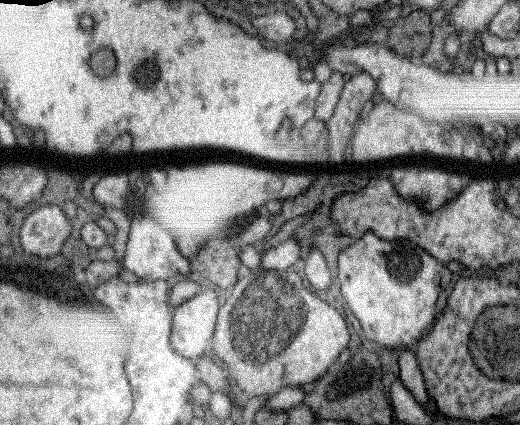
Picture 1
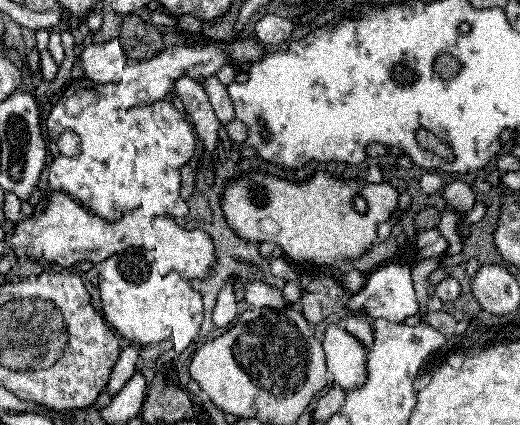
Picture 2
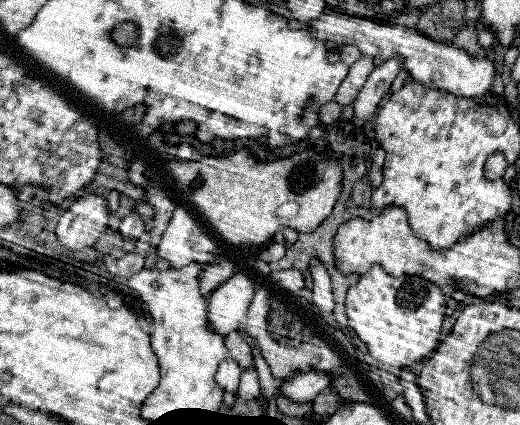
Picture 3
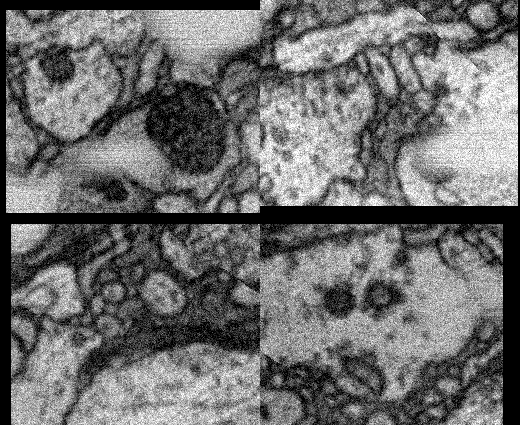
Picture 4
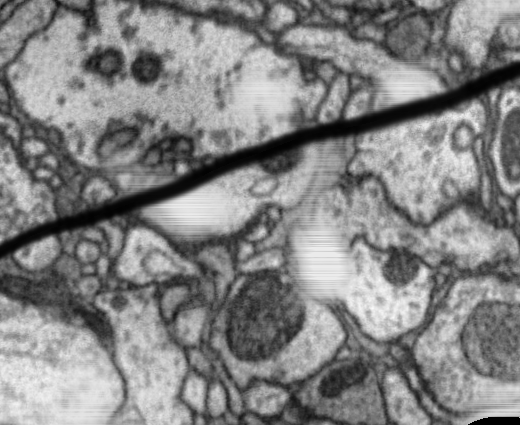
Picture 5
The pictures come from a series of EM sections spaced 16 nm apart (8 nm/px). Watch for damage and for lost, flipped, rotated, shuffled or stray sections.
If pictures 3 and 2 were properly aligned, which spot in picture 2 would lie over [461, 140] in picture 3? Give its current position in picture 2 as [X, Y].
[106, 123]

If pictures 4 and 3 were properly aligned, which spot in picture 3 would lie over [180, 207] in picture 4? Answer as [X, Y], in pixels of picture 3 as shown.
[297, 385]

